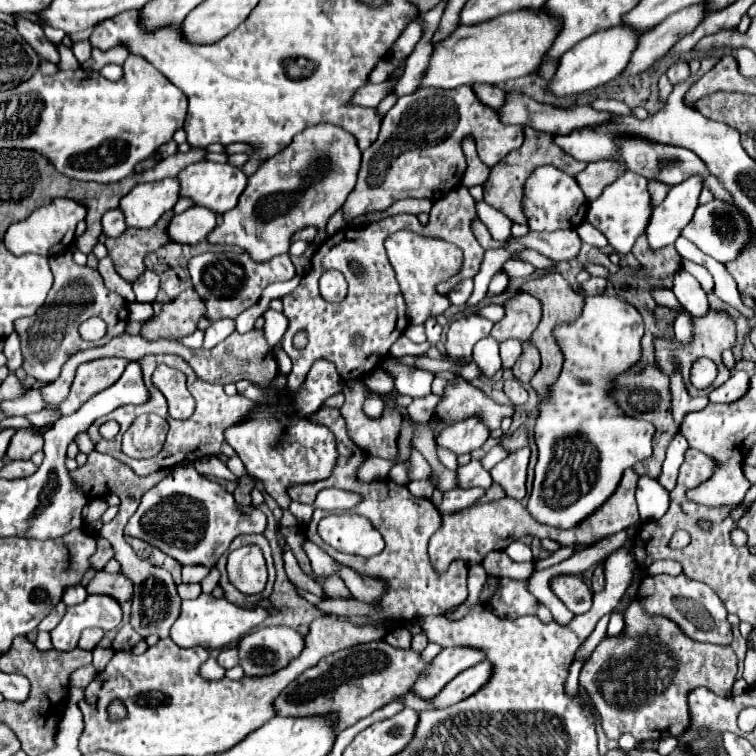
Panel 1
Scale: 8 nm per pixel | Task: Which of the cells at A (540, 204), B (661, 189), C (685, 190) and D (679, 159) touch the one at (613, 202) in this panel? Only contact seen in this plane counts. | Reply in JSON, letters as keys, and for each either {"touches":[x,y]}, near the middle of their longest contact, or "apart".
{"A":{"touches":[586,210]},"B":{"touches":[649,194]},"C":{"touches":[648,220]},"D":{"touches":[637,173]}}

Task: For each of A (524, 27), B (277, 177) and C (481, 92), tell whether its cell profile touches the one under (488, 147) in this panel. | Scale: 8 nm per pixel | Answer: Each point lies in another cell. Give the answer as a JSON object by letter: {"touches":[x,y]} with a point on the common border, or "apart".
{"A":{"touches":[445,88]},"B":{"touches":[356,179]},"C":{"touches":[480,100]}}

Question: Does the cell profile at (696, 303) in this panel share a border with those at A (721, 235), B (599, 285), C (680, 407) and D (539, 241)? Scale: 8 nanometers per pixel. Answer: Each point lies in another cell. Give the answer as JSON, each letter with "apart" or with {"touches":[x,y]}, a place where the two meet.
{"A":"apart","B":"apart","C":"apart","D":"apart"}

